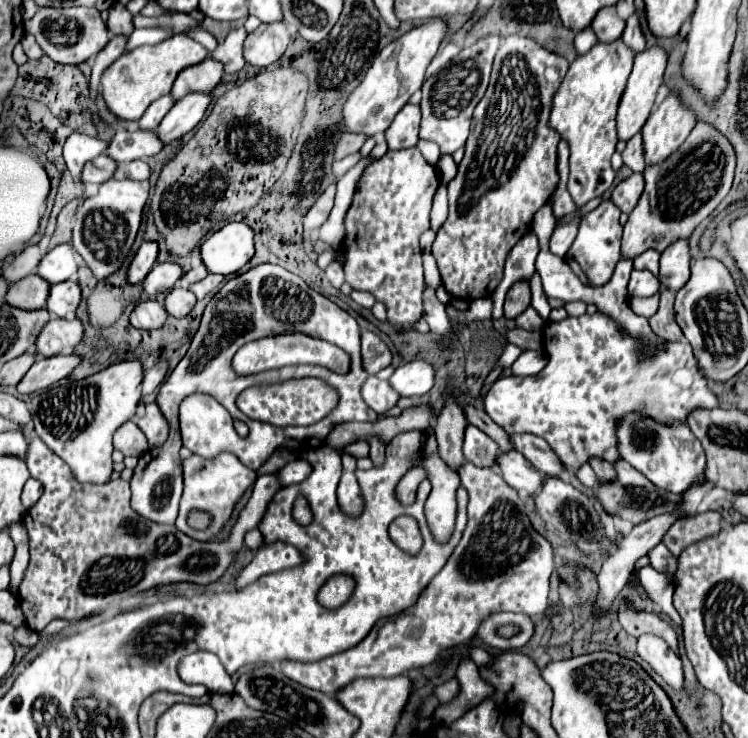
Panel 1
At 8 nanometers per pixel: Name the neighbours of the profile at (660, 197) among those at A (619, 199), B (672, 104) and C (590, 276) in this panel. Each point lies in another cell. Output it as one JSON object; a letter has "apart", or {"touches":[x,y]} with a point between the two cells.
{"A":{"touches":[642,190]},"B":{"touches":[667,157]},"C":{"touches":[620,243]}}

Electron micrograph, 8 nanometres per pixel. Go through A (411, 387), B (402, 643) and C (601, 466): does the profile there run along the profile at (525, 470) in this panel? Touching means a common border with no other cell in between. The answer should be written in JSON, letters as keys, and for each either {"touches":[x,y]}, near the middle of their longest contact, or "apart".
{"A":"apart","B":{"touches":[506,481]},"C":"apart"}

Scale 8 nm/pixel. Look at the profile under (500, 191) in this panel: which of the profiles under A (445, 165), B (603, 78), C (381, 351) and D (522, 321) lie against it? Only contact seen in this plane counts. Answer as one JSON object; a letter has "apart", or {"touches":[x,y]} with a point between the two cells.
{"A":{"touches":[454,176]},"B":{"touches":[550,104]},"C":"apart","D":"apart"}

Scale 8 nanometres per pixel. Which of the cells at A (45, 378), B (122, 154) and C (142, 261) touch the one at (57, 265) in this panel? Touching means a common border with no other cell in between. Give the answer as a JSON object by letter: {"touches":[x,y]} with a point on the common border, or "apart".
{"A":"apart","B":"apart","C":"apart"}

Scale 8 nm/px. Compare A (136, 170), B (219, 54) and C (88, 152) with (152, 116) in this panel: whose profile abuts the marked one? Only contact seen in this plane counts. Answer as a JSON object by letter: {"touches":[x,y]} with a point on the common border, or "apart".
{"A":"apart","B":"apart","C":"apart"}

